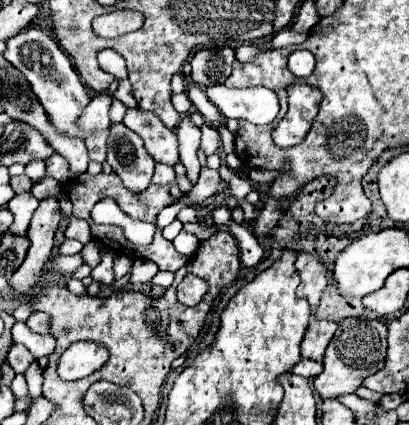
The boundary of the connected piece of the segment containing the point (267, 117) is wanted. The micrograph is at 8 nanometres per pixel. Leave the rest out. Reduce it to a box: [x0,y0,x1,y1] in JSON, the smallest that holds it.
[205,84,279,124]

